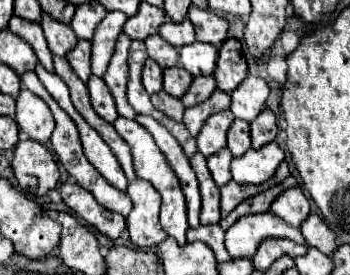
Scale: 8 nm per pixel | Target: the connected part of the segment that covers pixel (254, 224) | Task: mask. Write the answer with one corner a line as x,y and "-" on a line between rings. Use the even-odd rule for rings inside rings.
271,213
249,215
239,219
225,233
225,247
235,259
251,259
265,239
289,239
293,243
305,245
303,233
295,227
287,227
287,223
275,219

